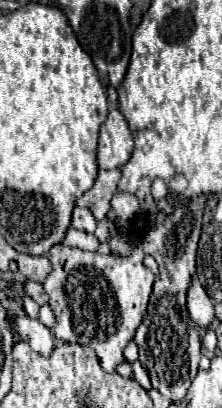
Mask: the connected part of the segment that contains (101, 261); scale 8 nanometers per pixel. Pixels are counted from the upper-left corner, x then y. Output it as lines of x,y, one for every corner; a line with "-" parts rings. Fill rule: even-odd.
136,240
130,246
128,256
82,252
66,244
52,246
48,252
52,262
52,274
42,284
50,296
50,306
56,314
54,336
60,342
84,344
98,352
100,366
114,372
116,364
122,360
122,348
134,338
134,332
142,318
146,316
154,274
144,266
142,242
-
90,330
90,338
88,338

